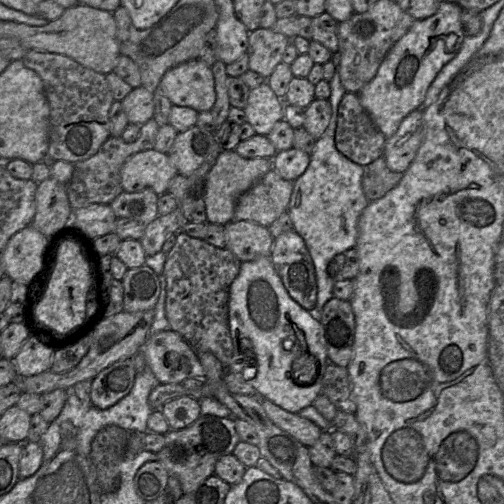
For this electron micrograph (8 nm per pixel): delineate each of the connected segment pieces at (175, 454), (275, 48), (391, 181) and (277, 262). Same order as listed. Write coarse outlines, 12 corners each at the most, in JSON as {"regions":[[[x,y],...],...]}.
{"regions":[[[200,415],[169,430],[159,461],[195,494],[233,453],[234,418]],[[272,28],[249,33],[249,70],[268,78],[292,41]],[[384,157],[363,166],[362,188],[369,201],[382,198],[403,173]],[[294,230],[270,258],[289,296],[307,311],[317,300],[315,267]]]}

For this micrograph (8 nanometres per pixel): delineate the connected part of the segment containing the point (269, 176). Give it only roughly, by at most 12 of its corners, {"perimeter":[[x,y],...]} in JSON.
{"perimeter":[[269,170],[237,200],[233,221],[269,227],[293,182]]}

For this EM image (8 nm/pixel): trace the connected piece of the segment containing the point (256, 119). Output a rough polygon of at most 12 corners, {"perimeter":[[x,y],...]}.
{"perimeter":[[265,81],[250,89],[244,111],[267,136],[284,119],[284,100]]}

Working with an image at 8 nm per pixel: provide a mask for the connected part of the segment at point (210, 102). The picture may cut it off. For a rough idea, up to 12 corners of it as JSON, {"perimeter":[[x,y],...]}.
{"perimeter":[[201,59],[168,70],[159,86],[172,105],[211,111],[212,68]]}

